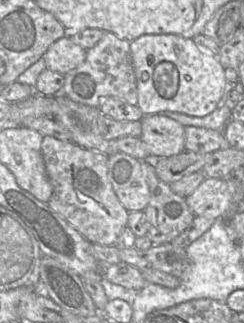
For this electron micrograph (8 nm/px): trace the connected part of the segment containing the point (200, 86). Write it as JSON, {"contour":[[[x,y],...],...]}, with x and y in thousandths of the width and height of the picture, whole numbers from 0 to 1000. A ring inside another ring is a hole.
{"contour":[[[602,105],[533,130],[566,288],[590,359],[721,347],[836,362],[914,319],[922,211],[889,173],[824,155],[791,118],[717,105]]]}

